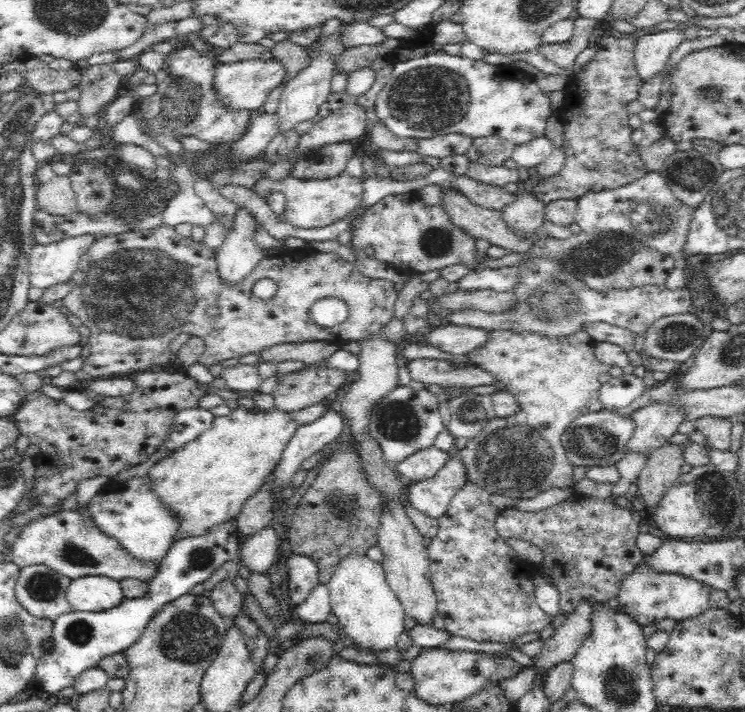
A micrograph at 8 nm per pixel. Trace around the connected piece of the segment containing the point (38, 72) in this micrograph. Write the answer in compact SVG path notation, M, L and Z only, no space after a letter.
M47 65L32 68L22 68L23 83L30 89L39 93L54 94L66 92L81 84L81 72L73 69L70 71L56 71Z

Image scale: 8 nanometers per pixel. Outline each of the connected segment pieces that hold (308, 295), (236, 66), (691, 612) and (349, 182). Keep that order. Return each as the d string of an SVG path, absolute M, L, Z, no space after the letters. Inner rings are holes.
M163 222L153 228L96 239L90 250L82 256L70 284L71 289L64 298L63 305L91 331L90 354L83 359L81 368L73 372L79 383L112 379L124 374L132 376L138 371L149 370L152 366L166 365L172 360L169 342L179 334L196 335L205 342L205 351L197 358L197 363L206 367L228 358L259 353L276 344L322 341L340 347L364 340L366 335L379 333L380 328L394 316L397 297L392 282L370 278L337 255L319 253L308 246L300 249L286 248L264 258L260 265L254 267L250 276L230 285L222 281L218 273L214 249L203 240L182 237L174 227ZM262 278L268 278L276 284L276 292L267 299L256 297L252 289ZM324 297L340 298L348 305L349 316L346 322L324 328L311 320L309 310L312 303Z
M273 57L268 60L256 58L228 65L216 64L215 67L216 101L221 102L229 111L260 110L262 104L268 99L270 92L288 81L285 65Z
M640 565L633 574L625 579L613 603L629 616L634 617L641 625L654 624L664 618L682 621L698 616L698 614L704 614L710 609L708 600L710 600L712 590L710 586L702 582L681 575L652 573L648 571L648 568Z
M346 172L337 178L311 179L310 181L291 177L282 178L282 180L260 178L255 184L255 192L261 197L269 192L281 192L285 198L285 207L276 216L277 220L286 222L294 228L304 228L304 230L326 228L337 220L342 220L360 202L362 189L363 182L360 181L360 178L352 178Z

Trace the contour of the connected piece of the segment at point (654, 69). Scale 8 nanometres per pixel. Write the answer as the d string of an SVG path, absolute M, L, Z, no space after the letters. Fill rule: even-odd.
M677 30L647 33L635 39L634 65L642 83L666 72L671 52L682 41L684 34Z

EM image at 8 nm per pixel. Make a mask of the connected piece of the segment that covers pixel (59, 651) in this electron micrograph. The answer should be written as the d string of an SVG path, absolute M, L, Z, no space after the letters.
M226 520L214 524L202 536L186 536L177 540L158 572L148 581L148 590L140 598L122 599L116 606L93 613L74 612L72 610L59 614L51 630L54 651L44 654L39 660L35 672L36 682L42 685L41 691L57 693L62 688L73 684L79 674L86 669L96 667L102 659L114 654L124 653L142 636L150 620L162 612L168 602L174 602L182 596L192 593L197 585L202 585L228 562L237 562L239 539L238 522Z

